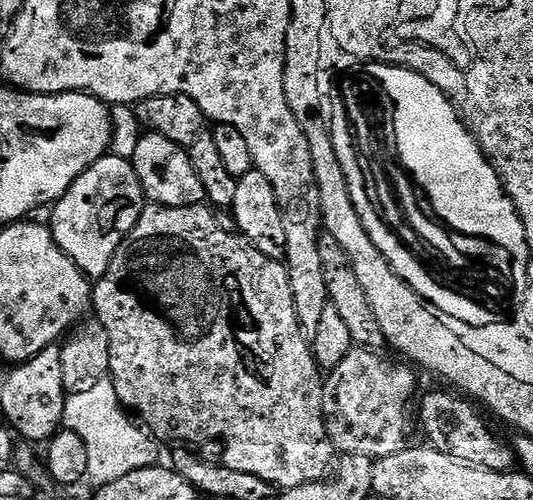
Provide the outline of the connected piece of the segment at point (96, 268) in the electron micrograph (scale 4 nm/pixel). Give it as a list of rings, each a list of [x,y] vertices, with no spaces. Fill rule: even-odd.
[[[104,156],[98,158],[71,185],[69,192],[54,203],[49,229],[61,252],[77,264],[79,271],[88,279],[98,280],[105,276],[117,248],[136,226],[144,205],[145,195],[135,167],[128,159]]]

